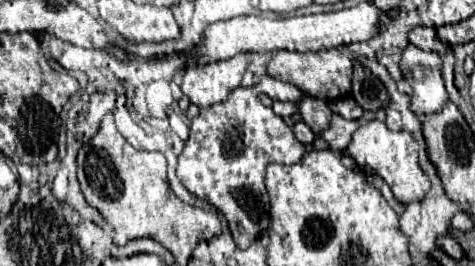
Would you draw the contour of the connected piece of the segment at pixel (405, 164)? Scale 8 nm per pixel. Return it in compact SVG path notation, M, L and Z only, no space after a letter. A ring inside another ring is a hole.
M372 120L354 132L352 142L344 150L344 154L354 158L358 166L370 168L374 174L378 174L392 188L392 194L400 204L420 202L422 196L426 196L426 192L430 190L430 180L426 180L426 174L422 172L422 168L418 168L418 146L410 132L392 132L384 122Z

